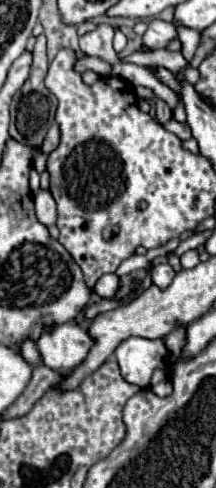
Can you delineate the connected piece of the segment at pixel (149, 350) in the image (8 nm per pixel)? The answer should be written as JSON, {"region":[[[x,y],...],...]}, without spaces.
{"region":[[[129,337],[117,349],[115,357],[125,381],[139,387],[149,387],[149,379],[155,369],[163,369],[167,361],[165,339],[139,339]]]}

